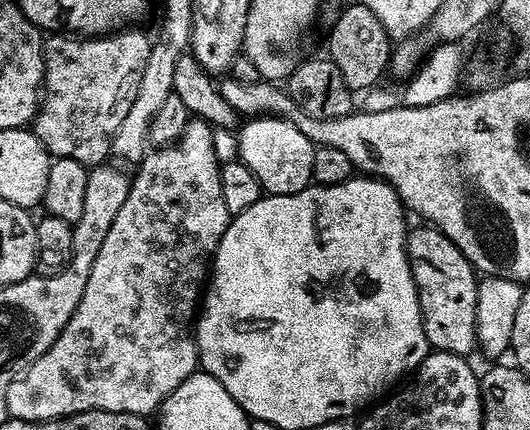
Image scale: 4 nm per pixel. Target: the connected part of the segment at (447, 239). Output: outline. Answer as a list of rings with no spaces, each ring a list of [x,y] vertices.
[[[413,227],[406,237],[408,260],[412,263],[412,277],[416,293],[420,296],[420,313],[424,319],[424,333],[429,345],[438,352],[453,352],[455,356],[467,357],[476,343],[476,286],[478,276],[472,273],[473,265],[463,256],[462,248],[451,235],[440,233],[436,228]]]

